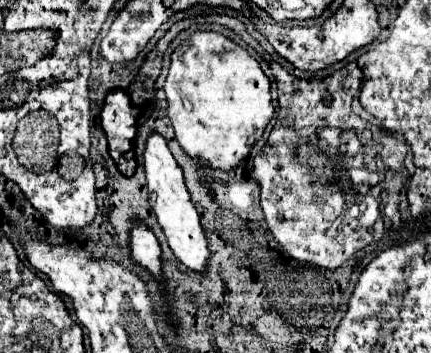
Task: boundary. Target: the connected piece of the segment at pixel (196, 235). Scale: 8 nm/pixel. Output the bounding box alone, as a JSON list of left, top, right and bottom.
[143,132,209,272]

